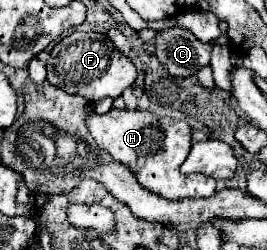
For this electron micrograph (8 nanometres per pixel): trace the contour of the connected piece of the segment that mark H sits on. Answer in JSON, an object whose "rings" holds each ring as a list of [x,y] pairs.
{"rings":[[[111,109],[109,113],[91,113],[85,119],[85,125],[91,137],[101,149],[105,149],[115,161],[129,165],[137,181],[165,197],[165,199],[183,199],[183,197],[209,197],[215,193],[215,181],[205,175],[181,175],[179,167],[187,159],[191,149],[191,127],[185,121],[175,121],[171,117],[157,117],[151,111],[139,109]]]}

